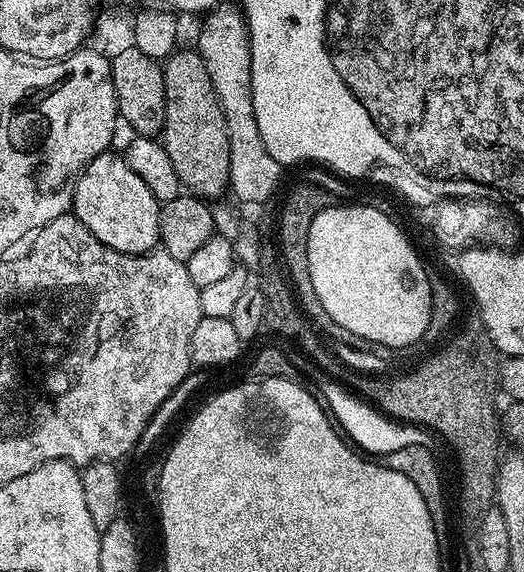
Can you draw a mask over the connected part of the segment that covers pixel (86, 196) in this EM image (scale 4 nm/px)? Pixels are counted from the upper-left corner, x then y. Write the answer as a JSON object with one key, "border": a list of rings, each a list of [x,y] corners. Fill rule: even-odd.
{"border":[[[107,152],[96,156],[78,175],[74,184],[72,213],[84,224],[84,228],[88,228],[88,232],[92,232],[92,236],[96,236],[96,240],[100,240],[108,248],[125,254],[148,254],[159,245],[158,208],[160,203],[155,200],[154,193],[148,188],[148,184],[144,184],[144,180],[140,180],[140,176],[132,172],[125,157],[121,153],[114,153]]]}

